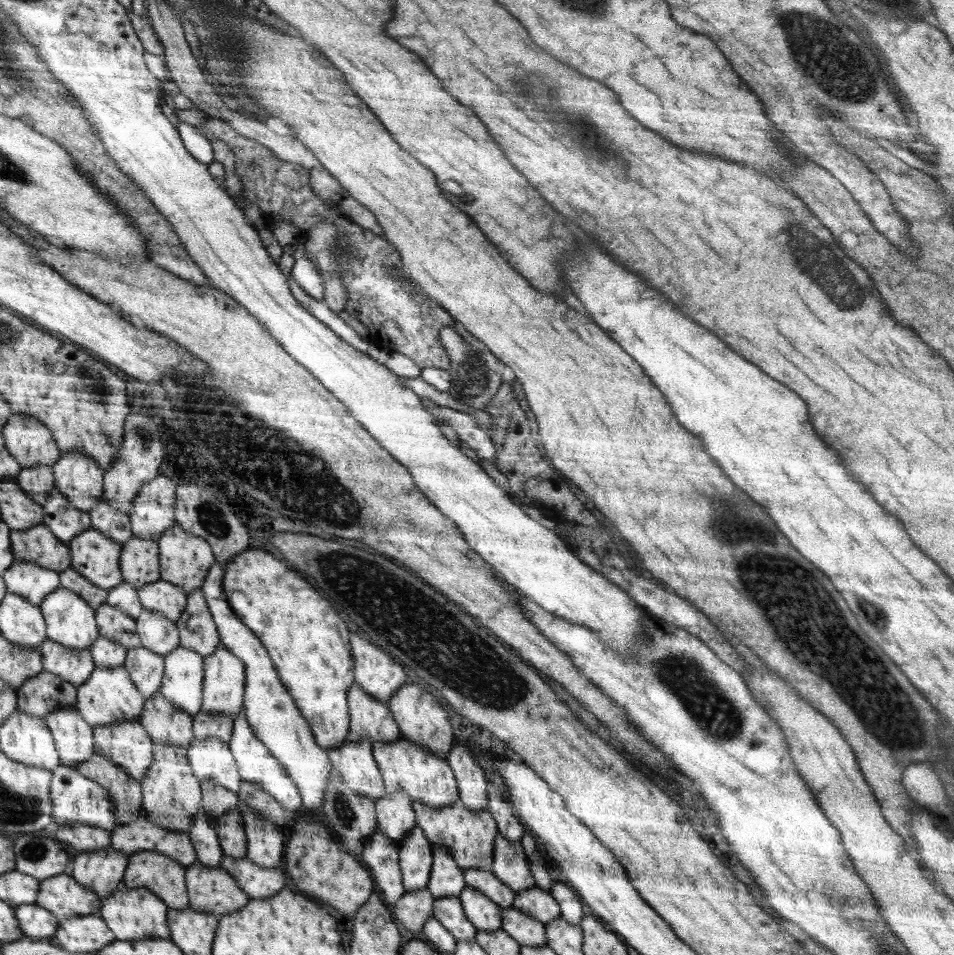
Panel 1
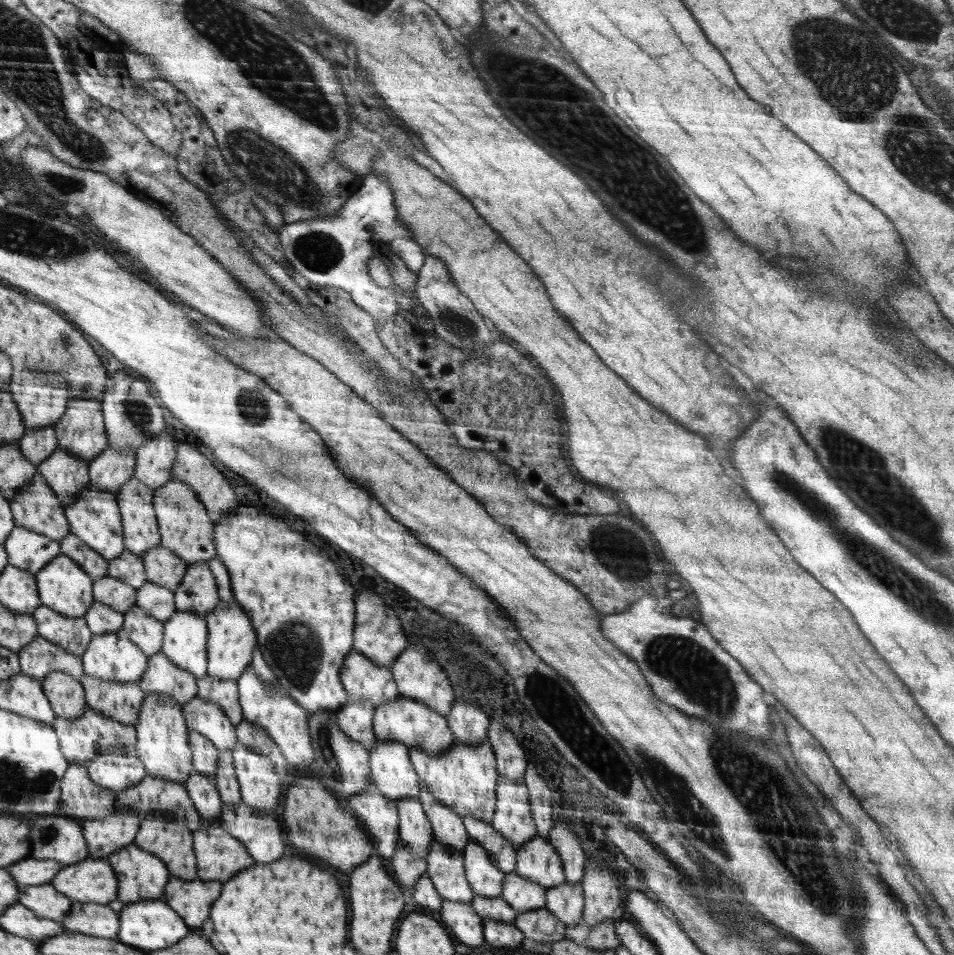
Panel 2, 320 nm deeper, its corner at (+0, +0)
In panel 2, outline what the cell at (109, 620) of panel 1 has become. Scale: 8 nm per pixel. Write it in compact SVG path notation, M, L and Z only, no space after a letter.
M108 574L103 577L102 580L96 580L93 585L95 602L126 614L129 608L135 604L137 592L132 586L120 582L116 578L110 578L111 576Z

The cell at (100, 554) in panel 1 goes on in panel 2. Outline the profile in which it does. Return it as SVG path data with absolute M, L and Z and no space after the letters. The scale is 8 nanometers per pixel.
M89 482L88 490L82 492L82 495L74 503L68 503L65 507L71 534L82 539L84 544L88 544L107 563L119 559L123 555L126 550L126 538L123 537L122 513L119 511L116 496L111 492L92 488L92 484Z

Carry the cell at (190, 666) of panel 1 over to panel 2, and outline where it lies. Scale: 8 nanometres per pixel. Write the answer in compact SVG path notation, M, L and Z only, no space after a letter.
M175 610L163 622L162 654L175 666L191 672L198 681L207 675L207 640L210 630L207 628L207 620L199 614Z

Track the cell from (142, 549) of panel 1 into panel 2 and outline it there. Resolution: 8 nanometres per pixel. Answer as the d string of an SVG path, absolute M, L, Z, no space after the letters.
M132 475L116 494L122 513L126 550L136 558L144 556L162 544L158 522L152 506L153 490Z

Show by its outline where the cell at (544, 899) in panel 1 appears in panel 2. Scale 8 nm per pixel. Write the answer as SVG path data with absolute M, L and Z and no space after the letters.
M536 838L516 849L518 873L525 879L540 884L544 890L565 882L561 856L556 852L549 838Z

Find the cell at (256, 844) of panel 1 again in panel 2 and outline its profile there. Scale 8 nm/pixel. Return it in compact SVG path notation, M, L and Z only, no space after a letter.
M238 740L232 751L242 802L257 811L276 811L280 798L280 780L272 761L246 748Z

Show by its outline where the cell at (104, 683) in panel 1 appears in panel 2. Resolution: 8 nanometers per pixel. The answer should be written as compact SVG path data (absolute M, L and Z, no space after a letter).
M120 627L117 631L106 631L105 633L94 634L87 652L82 656L83 671L89 677L102 679L104 681L118 681L121 683L136 683L142 680L150 660L144 656L127 635L127 632Z

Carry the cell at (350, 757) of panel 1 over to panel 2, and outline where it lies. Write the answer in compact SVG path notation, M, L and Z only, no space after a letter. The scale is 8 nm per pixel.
M367 700L348 702L338 710L338 725L352 740L367 748L368 752L377 742L373 731L373 714L375 707Z

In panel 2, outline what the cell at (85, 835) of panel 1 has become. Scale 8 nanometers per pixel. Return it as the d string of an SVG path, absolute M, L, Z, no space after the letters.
M70 763L62 777L62 810L74 819L103 819L114 814L115 794L92 782L87 765Z

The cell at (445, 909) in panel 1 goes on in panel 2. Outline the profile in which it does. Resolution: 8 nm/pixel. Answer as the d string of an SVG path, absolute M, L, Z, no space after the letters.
M434 840L430 843L427 857L427 872L438 894L446 901L472 903L475 894L465 875L463 855L447 850L445 845Z

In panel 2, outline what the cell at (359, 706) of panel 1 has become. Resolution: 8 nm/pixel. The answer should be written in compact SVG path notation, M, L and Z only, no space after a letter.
M352 652L350 656L346 656L344 667L340 669L340 680L349 694L350 703L352 701L367 700L374 707L377 707L378 705L396 702L400 695L391 669L387 666L379 665L373 660L368 660L362 653Z

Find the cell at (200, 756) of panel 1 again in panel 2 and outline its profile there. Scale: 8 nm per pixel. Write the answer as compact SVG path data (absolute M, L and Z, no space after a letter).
M200 697L181 705L183 717L190 730L209 738L218 752L232 751L237 741L237 732L219 704Z

